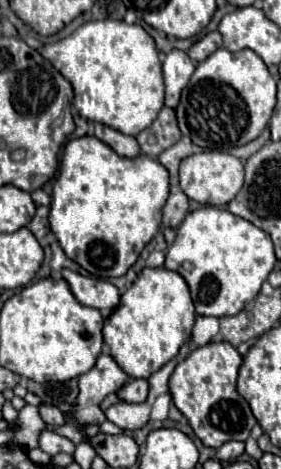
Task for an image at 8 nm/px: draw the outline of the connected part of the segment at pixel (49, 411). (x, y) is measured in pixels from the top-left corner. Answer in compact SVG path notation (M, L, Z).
M41 405L41 407L39 407L39 413L41 413L41 419L43 419L47 425L61 427L61 425L65 425L65 423L67 423L67 417L65 417L65 413L61 413L57 407Z

